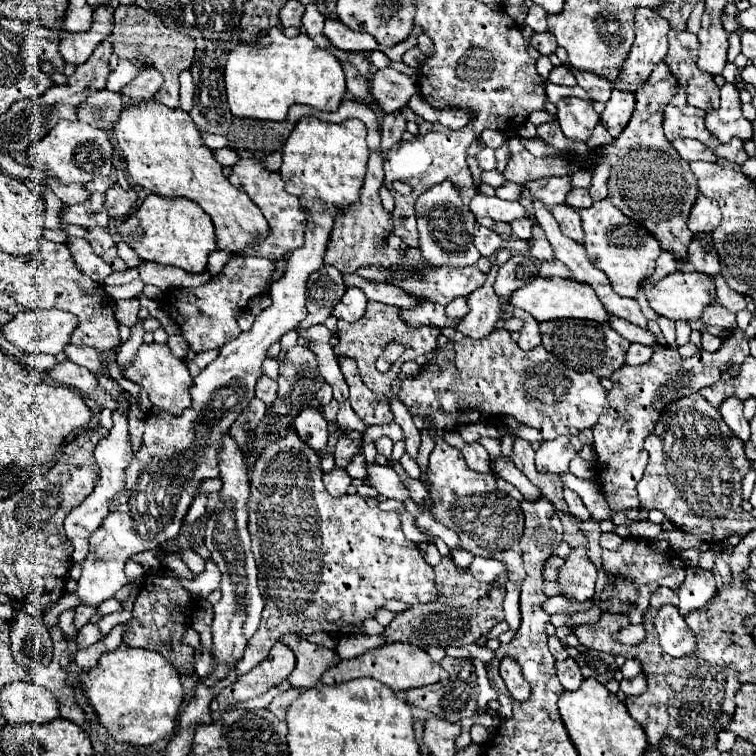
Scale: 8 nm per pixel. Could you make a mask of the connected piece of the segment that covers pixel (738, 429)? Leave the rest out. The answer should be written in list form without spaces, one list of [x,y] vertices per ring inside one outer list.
[[[729,398],[727,402],[723,402],[723,408],[719,408],[723,420],[727,422],[727,426],[731,428],[733,434],[737,434],[739,440],[747,442],[749,440],[749,422],[743,416],[743,404],[735,402],[735,398]]]

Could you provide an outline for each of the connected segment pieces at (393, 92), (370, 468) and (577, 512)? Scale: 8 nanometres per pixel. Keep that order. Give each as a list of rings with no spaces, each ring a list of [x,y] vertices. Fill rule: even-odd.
[[[393,68],[377,70],[371,78],[371,96],[385,114],[405,108],[415,92],[417,80]]]
[[[365,462],[365,470],[369,478],[369,484],[383,496],[393,498],[393,500],[409,500],[409,490],[403,486],[401,478],[397,476],[397,472],[391,466],[379,466],[379,464],[371,464]]]
[[[563,488],[563,500],[567,502],[567,506],[569,506],[569,510],[571,510],[571,514],[577,518],[577,520],[589,520],[589,510],[585,508],[585,504],[583,504],[583,500],[575,494],[575,492],[571,492],[569,488]]]

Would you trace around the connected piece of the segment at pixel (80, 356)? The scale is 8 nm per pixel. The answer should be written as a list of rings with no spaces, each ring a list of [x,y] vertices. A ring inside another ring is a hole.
[[[67,344],[63,352],[65,352],[67,360],[71,360],[71,362],[83,366],[83,368],[87,368],[89,372],[99,370],[99,354],[97,354],[97,350],[91,350],[87,346],[81,348],[81,346],[75,346],[75,344]]]

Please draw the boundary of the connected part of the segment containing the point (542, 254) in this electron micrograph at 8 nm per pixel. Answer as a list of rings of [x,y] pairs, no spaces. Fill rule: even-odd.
[[[537,224],[533,226],[533,234],[531,234],[531,238],[529,238],[529,254],[531,254],[533,258],[541,260],[541,262],[545,262],[545,260],[547,260],[547,262],[549,262],[549,260],[555,260],[547,238],[545,238],[543,230],[541,230]]]

